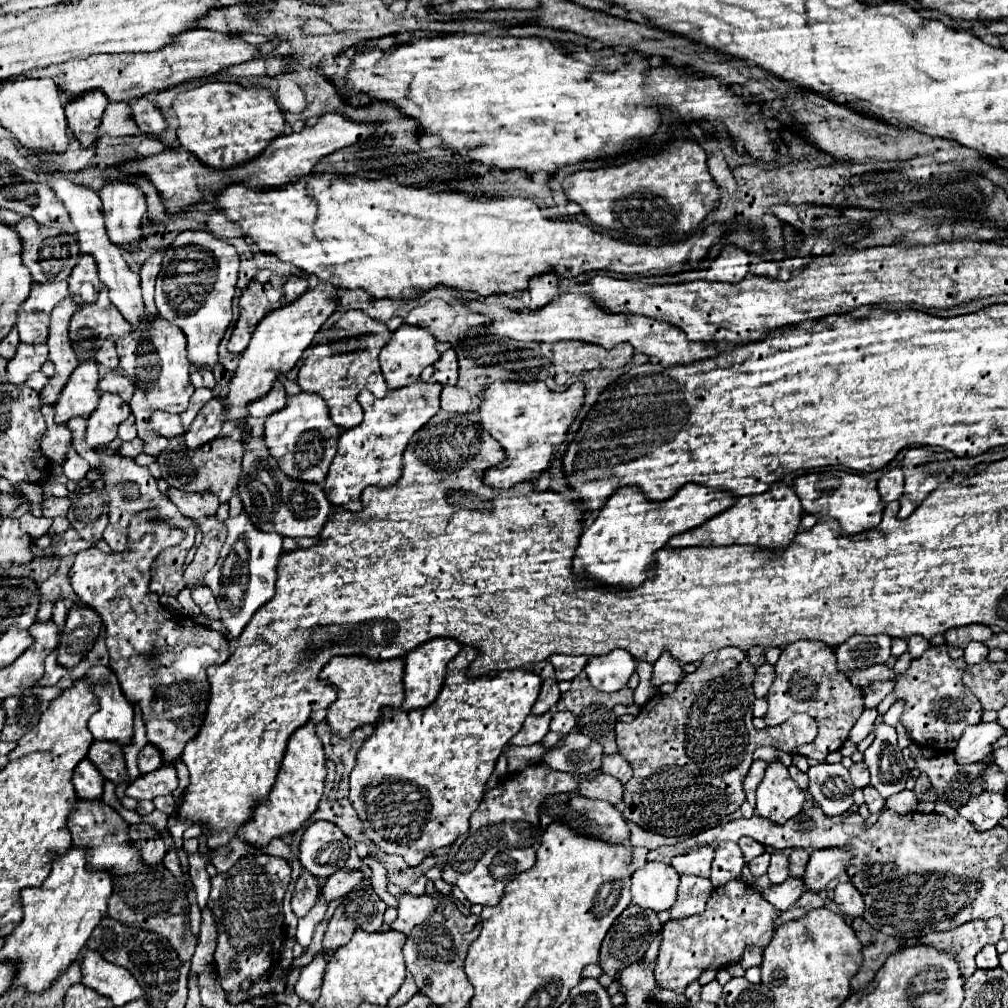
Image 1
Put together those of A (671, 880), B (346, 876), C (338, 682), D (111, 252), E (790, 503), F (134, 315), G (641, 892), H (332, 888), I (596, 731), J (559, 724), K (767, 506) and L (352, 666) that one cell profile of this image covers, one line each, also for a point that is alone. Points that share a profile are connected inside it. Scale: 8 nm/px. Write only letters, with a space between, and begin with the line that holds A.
A G
B H
C L
D F
E K
I
J

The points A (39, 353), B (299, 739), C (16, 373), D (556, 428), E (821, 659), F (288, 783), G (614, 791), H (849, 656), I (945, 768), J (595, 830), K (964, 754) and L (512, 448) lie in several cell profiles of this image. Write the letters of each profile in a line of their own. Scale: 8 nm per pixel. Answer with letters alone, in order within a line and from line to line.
A C
B F
D L
E
G
H
I
J
K

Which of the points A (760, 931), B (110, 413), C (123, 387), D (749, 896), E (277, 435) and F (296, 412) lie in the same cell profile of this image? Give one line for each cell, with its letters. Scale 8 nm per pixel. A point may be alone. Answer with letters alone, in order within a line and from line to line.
A D
B
C
E F

